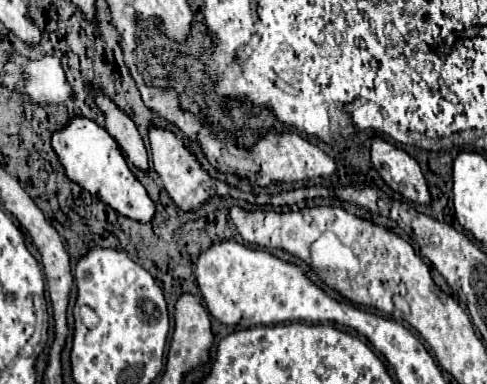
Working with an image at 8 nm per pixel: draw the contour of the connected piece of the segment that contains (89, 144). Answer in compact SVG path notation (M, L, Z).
M69 117L63 129L53 131L51 135L51 147L55 155L59 157L59 163L65 169L65 175L81 185L85 191L89 191L93 197L103 201L105 205L113 207L125 217L137 219L137 221L151 221L155 213L155 203L149 199L145 187L137 181L137 177L131 173L125 153L121 153L121 147L117 145L115 137L107 133L105 127L97 125L95 121L87 117Z

